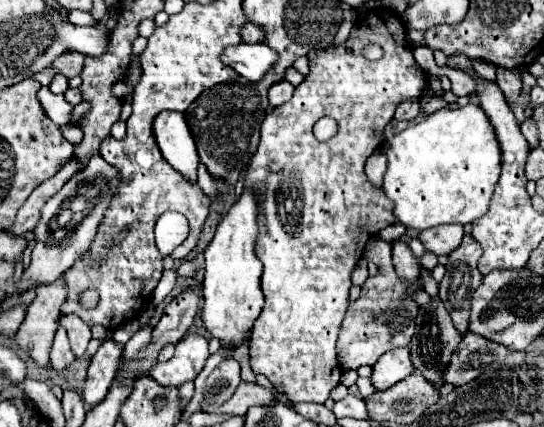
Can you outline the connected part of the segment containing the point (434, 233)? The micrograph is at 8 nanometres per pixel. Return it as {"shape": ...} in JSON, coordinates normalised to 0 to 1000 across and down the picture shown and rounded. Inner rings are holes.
{"shape":[[[820,525],[790,539],[776,539],[768,548],[768,562],[779,571],[783,585],[798,595],[827,595],[849,571],[849,529],[846,525]]]}

